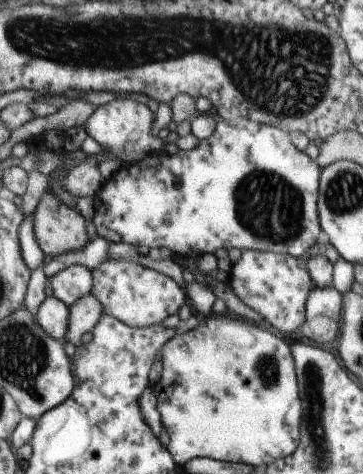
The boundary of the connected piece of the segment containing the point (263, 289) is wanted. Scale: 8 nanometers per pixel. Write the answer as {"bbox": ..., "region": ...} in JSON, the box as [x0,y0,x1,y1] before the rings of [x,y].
{"bbox":[228,250,315,337],"region":[[[244,250],[228,273],[228,284],[234,295],[260,313],[269,328],[282,331],[286,337],[293,336],[294,331],[304,323],[306,301],[315,287],[306,268],[300,267],[296,260],[290,254]]]}

